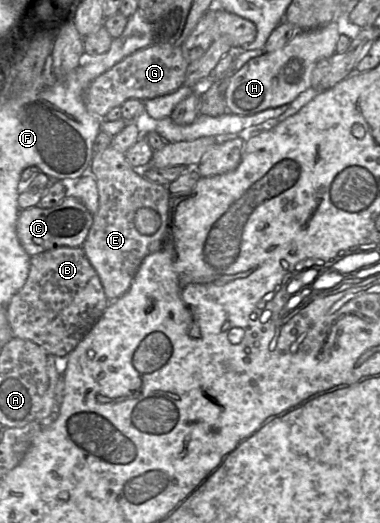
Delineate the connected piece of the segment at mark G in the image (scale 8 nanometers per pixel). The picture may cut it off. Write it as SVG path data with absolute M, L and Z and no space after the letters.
M152 44L96 77L85 91L84 104L91 114L104 118L111 109L120 107L128 99L145 101L173 93L184 84L188 66L181 46Z

